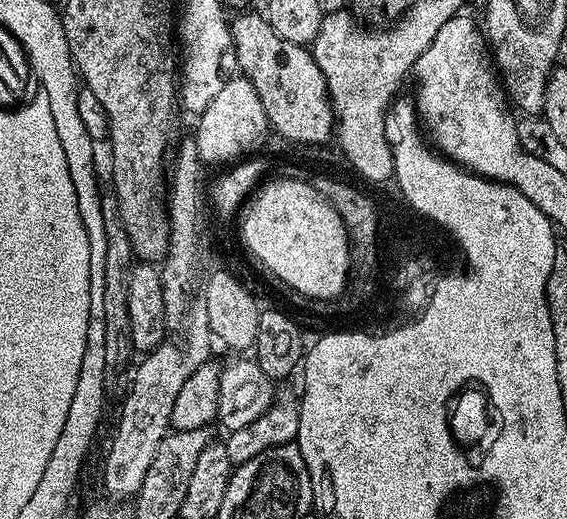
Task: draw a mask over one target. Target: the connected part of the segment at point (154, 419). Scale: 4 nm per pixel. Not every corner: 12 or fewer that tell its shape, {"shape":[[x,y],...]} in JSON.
{"shape":[[205,298],[182,341],[141,356],[106,451],[111,500],[137,496],[180,389],[212,359]]}

